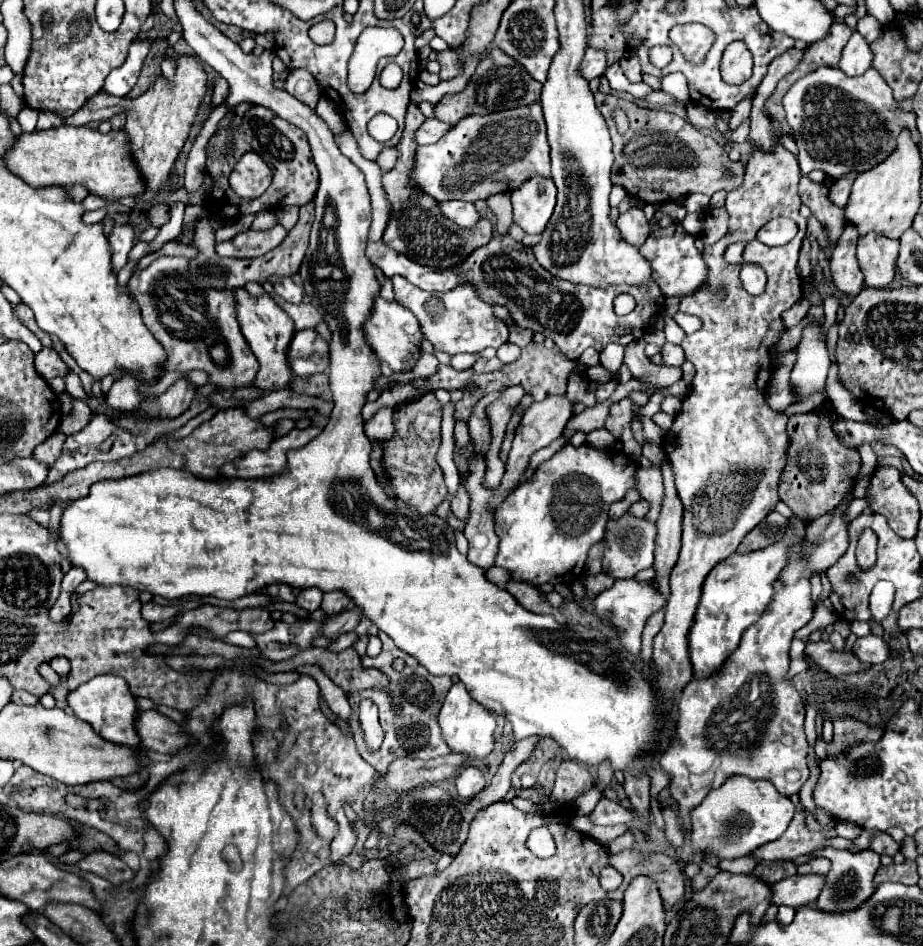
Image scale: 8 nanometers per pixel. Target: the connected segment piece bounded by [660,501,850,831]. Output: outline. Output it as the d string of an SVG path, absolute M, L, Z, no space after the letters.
M850 501L840 503L832 511L832 519L826 525L826 529L812 541L806 541L806 535L800 537L800 541L788 551L788 565L782 569L778 581L782 581L782 589L778 589L764 613L760 615L760 621L750 625L740 639L740 645L732 657L728 657L724 669L708 677L704 681L692 679L680 697L678 703L678 741L674 741L660 757L660 765L664 771L672 773L670 793L678 801L680 811L678 817L682 821L682 827L690 831L690 811L700 805L702 801L702 787L714 789L720 787L728 777L732 775L744 775L750 779L768 779L780 795L792 797L800 791L800 787L810 777L810 769L806 763L806 751L808 743L804 737L804 705L800 701L800 695L792 687L792 681L786 681L788 665L790 665L790 641L794 639L794 633L804 627L812 619L814 603L810 599L810 577L814 573L824 573L828 567L832 567L840 555L848 549L848 519L846 509Z

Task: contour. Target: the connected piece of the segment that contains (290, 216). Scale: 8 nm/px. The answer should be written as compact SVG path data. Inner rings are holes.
M286 207L284 211L278 209L278 211L276 211L278 223L282 223L284 229L292 229L292 227L296 225L296 221L298 221L298 209L300 209L300 207Z

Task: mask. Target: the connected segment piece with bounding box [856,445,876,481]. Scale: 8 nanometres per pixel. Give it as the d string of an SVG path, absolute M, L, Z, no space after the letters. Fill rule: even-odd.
M860 445L860 451L858 453L862 455L862 469L860 469L856 481L860 481L864 475L868 475L870 471L876 469L876 453L872 451L870 445Z

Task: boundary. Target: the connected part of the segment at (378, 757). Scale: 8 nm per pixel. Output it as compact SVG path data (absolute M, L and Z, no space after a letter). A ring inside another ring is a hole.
M378 633L378 637L382 641L382 653L378 657L362 657L362 663L364 663L364 669L378 669L378 671L382 671L388 677L390 685L388 685L388 689L360 689L360 691L348 695L348 703L352 707L352 715L348 717L348 723L350 723L350 729L354 733L358 753L378 773L384 773L388 769L388 765L396 757L436 759L436 757L448 755L450 749L444 743L442 733L440 733L438 711L442 707L442 701L444 701L448 689L452 687L452 679L450 677L434 677L434 675L430 675L424 667L420 667L420 663L414 657L402 653L394 645L394 641L388 639L386 633ZM394 659L402 659L406 663L406 667L402 671L396 671L392 667ZM408 665L412 665L412 667L408 667ZM362 699L372 699L378 705L378 711L380 711L380 725L382 725L386 737L384 737L384 743L382 743L378 753L368 753L366 743L364 743L364 733L360 729L360 723L358 723L358 703ZM394 707L400 707L400 711L394 711Z

